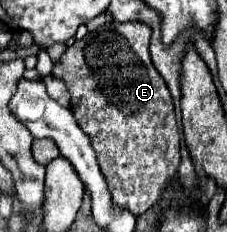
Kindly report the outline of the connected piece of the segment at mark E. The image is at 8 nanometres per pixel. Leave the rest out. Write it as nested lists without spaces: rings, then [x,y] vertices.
[[[111,22],[105,24],[105,38],[97,30],[75,40],[51,70],[53,78],[67,84],[71,112],[91,138],[113,202],[135,216],[141,216],[159,200],[167,178],[173,178],[179,168],[173,98],[151,62],[149,40],[151,30],[143,22]]]

